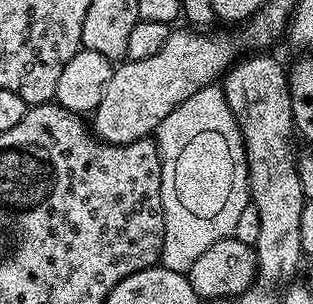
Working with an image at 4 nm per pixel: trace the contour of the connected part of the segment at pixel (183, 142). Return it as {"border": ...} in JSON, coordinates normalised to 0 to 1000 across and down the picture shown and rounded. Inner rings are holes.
{"border":[[[696,276],[652,280],[642,299],[604,313],[572,339],[572,349],[540,365],[540,378],[521,385],[521,401],[502,414],[502,474],[508,484],[508,520],[514,523],[514,668],[521,671],[521,842],[514,849],[518,882],[569,898],[594,898],[617,878],[629,839],[668,826],[681,799],[741,776],[757,747],[757,720],[770,694],[796,668],[796,625],[789,615],[789,500],[776,480],[776,447],[744,391],[744,365],[732,365],[732,339],[719,339],[719,313]]]}

